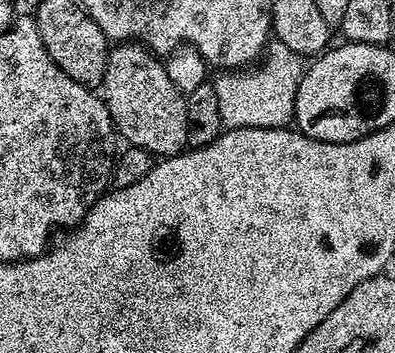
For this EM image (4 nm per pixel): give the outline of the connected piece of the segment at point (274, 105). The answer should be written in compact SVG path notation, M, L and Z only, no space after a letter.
M276 40L268 43L263 54L264 58L265 63L258 70L246 69L244 72L221 72L218 73L218 78L214 77L212 79L215 96L219 96L219 116L221 117L222 127L230 130L235 128L279 128L280 126L288 127L294 121L295 96L303 73L302 59L294 54L291 48L287 48L287 44Z

